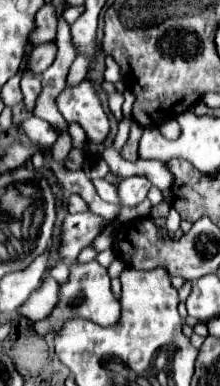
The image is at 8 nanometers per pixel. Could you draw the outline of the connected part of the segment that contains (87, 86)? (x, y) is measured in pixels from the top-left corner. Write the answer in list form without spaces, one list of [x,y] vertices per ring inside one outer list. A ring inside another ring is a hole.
[[[85,78],[77,86],[65,86],[57,96],[57,108],[65,122],[81,124],[89,144],[103,144],[109,136],[109,116],[101,106],[93,80]]]

